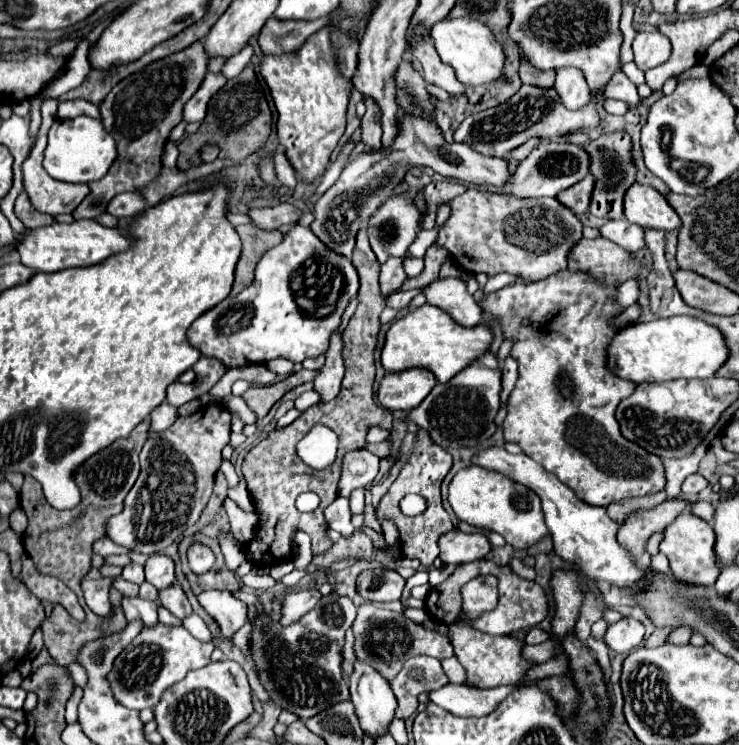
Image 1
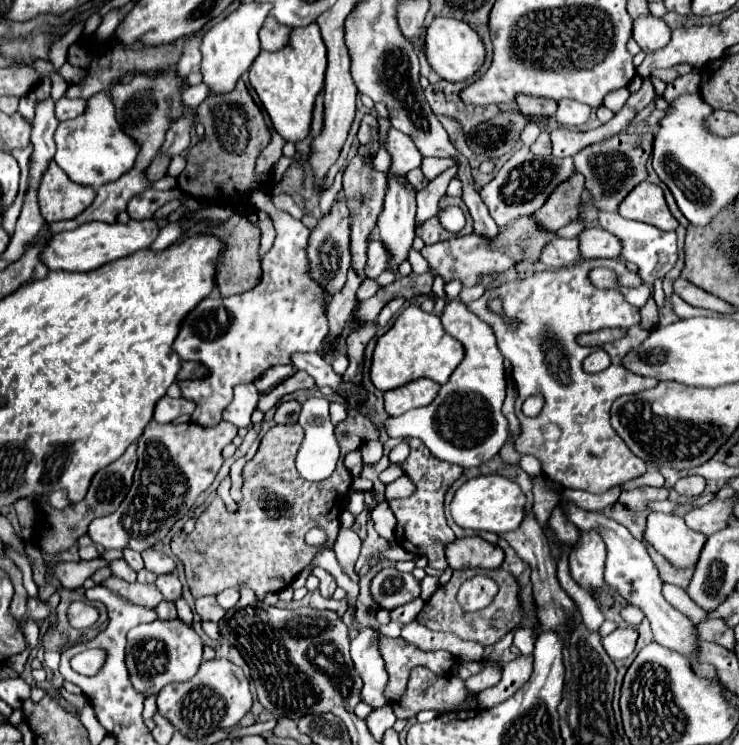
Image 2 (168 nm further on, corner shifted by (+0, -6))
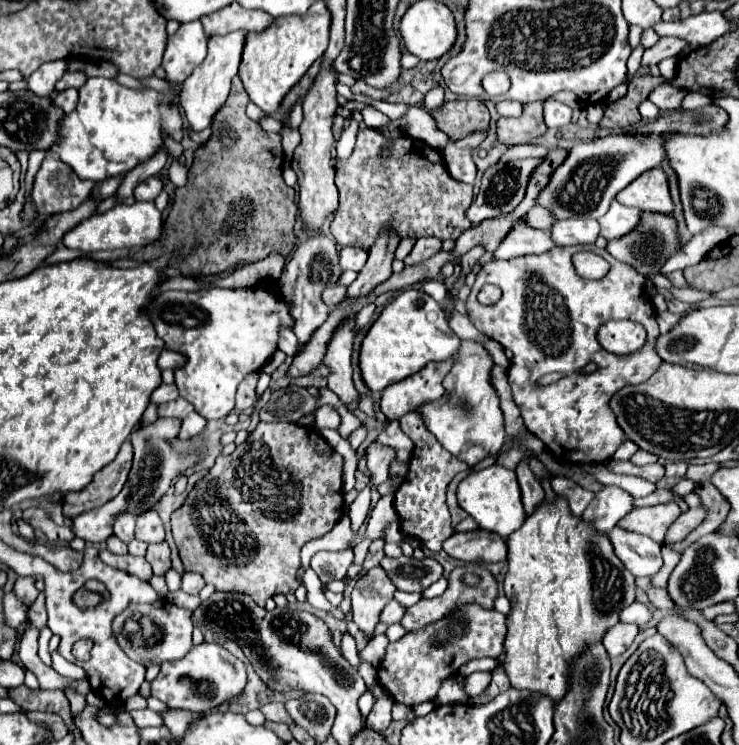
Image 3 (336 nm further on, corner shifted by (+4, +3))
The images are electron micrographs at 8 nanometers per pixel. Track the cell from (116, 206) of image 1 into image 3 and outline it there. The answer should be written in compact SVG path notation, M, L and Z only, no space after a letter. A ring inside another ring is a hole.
M152 176L148 180L144 180L136 190L134 190L134 196L136 200L154 200L158 194L162 192L162 182L158 176Z

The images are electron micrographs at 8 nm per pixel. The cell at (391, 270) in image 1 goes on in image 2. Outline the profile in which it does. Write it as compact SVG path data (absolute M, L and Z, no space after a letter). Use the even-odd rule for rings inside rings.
M366 279L366 281L362 281L362 285L360 285L356 297L358 297L358 301L364 301L364 299L374 297L376 291L380 291L380 285L378 285L374 279Z

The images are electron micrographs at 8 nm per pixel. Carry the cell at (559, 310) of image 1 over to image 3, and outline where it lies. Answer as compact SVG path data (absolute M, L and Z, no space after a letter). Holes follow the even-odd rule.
M594 244L554 246L542 254L490 260L476 274L472 294L466 302L470 322L488 338L500 342L506 350L512 350L514 356L508 370L508 382L512 386L514 402L522 412L526 428L546 444L556 460L598 464L612 458L620 442L626 440L608 402L616 390L642 384L662 364L662 358L654 350L656 338L660 336L656 310L644 282L646 278L632 266L616 262L616 258ZM580 250L602 256L610 264L608 274L600 280L578 276L572 266L572 254ZM484 284L494 284L502 290L502 298L496 304L484 306L476 300L476 292L480 292ZM612 318L628 318L644 324L648 332L644 348L628 356L606 352L598 344L596 332ZM588 362L596 362L598 370L584 374L582 368ZM548 372L564 372L566 378L548 386L538 386L538 378Z

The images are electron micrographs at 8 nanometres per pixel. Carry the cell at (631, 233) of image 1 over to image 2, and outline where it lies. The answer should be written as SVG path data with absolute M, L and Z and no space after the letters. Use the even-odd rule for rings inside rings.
M584 229L580 233L582 259L616 259L622 255L622 241L604 229Z

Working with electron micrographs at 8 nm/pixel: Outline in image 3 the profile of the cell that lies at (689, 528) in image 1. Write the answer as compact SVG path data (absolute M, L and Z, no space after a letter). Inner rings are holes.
M660 504L660 506L648 506L648 508L634 508L628 512L618 526L636 534L644 534L656 542L664 540L664 534L668 526L680 516L678 504Z

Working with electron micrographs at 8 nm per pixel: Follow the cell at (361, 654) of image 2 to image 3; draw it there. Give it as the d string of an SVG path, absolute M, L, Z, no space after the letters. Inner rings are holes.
M382 566L364 572L352 590L352 616L354 622L372 636L382 608L392 600L396 586Z

